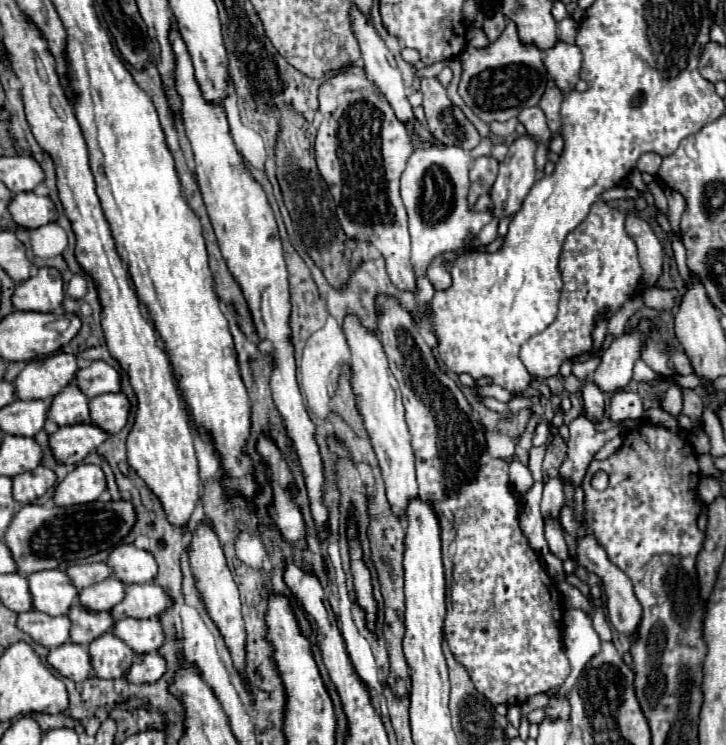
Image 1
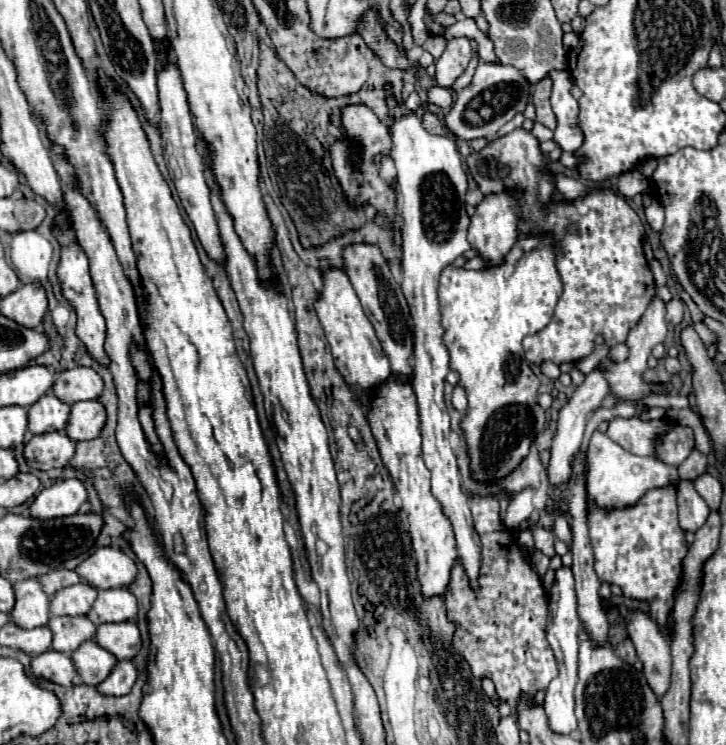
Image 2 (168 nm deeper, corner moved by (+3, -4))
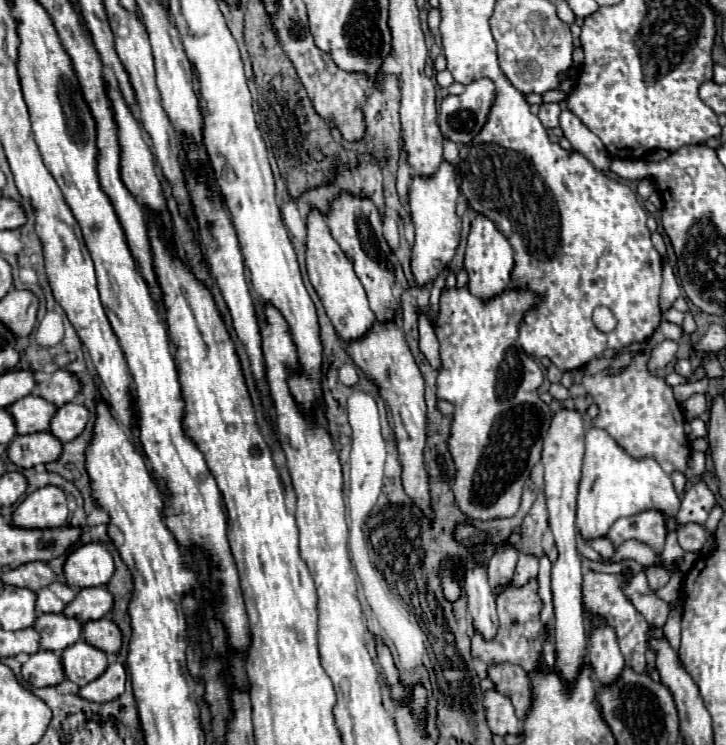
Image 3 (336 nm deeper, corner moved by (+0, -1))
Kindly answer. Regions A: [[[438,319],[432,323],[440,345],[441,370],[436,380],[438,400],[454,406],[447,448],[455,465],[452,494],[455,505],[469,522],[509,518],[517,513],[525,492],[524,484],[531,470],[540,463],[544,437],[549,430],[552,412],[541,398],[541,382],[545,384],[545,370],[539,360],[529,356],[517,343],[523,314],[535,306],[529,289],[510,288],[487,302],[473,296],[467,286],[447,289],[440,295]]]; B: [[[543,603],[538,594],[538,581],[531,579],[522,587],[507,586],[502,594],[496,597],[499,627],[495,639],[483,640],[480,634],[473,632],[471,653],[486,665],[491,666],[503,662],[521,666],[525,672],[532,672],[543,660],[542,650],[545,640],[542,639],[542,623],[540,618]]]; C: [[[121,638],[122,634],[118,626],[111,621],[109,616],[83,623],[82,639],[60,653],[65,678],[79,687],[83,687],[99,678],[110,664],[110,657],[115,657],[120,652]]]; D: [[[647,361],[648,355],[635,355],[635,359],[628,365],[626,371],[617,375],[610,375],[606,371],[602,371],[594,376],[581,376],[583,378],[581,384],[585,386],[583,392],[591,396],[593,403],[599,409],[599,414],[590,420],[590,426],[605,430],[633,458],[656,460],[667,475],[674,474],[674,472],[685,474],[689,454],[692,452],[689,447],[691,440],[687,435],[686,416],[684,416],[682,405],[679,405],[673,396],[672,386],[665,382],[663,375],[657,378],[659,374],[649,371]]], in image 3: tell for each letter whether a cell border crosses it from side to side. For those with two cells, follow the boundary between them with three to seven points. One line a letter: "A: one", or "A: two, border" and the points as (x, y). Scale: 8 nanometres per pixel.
A: one
B: one
C: two, border (82, 639), (96, 647), (110, 656)
D: one

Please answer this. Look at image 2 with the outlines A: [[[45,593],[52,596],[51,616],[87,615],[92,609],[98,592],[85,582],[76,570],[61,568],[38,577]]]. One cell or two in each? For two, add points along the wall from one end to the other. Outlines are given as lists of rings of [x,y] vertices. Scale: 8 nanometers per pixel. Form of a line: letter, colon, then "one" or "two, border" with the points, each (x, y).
A: two, border (84, 582), (66, 586), (52, 596)

